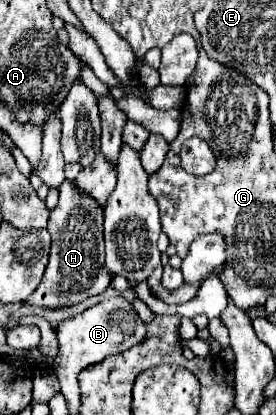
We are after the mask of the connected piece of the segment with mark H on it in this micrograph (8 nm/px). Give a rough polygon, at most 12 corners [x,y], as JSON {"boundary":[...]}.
{"boundary":[[63,181],[51,255],[25,305],[61,309],[111,283],[103,209]]}

